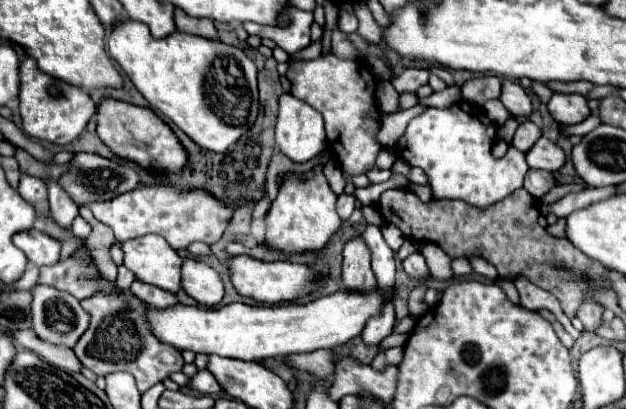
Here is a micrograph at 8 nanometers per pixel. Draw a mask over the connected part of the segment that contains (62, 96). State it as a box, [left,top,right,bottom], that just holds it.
[19,58,95,146]

